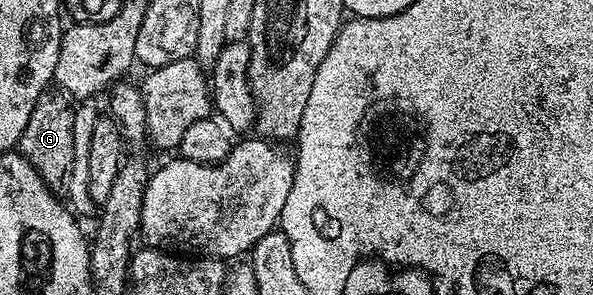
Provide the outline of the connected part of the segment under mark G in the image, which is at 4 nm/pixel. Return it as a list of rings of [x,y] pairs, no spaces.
[[[45,93],[34,105],[26,129],[18,144],[19,154],[23,155],[30,165],[42,177],[42,181],[58,197],[67,196],[70,189],[70,177],[74,177],[74,117],[76,116],[69,96],[63,93]]]

